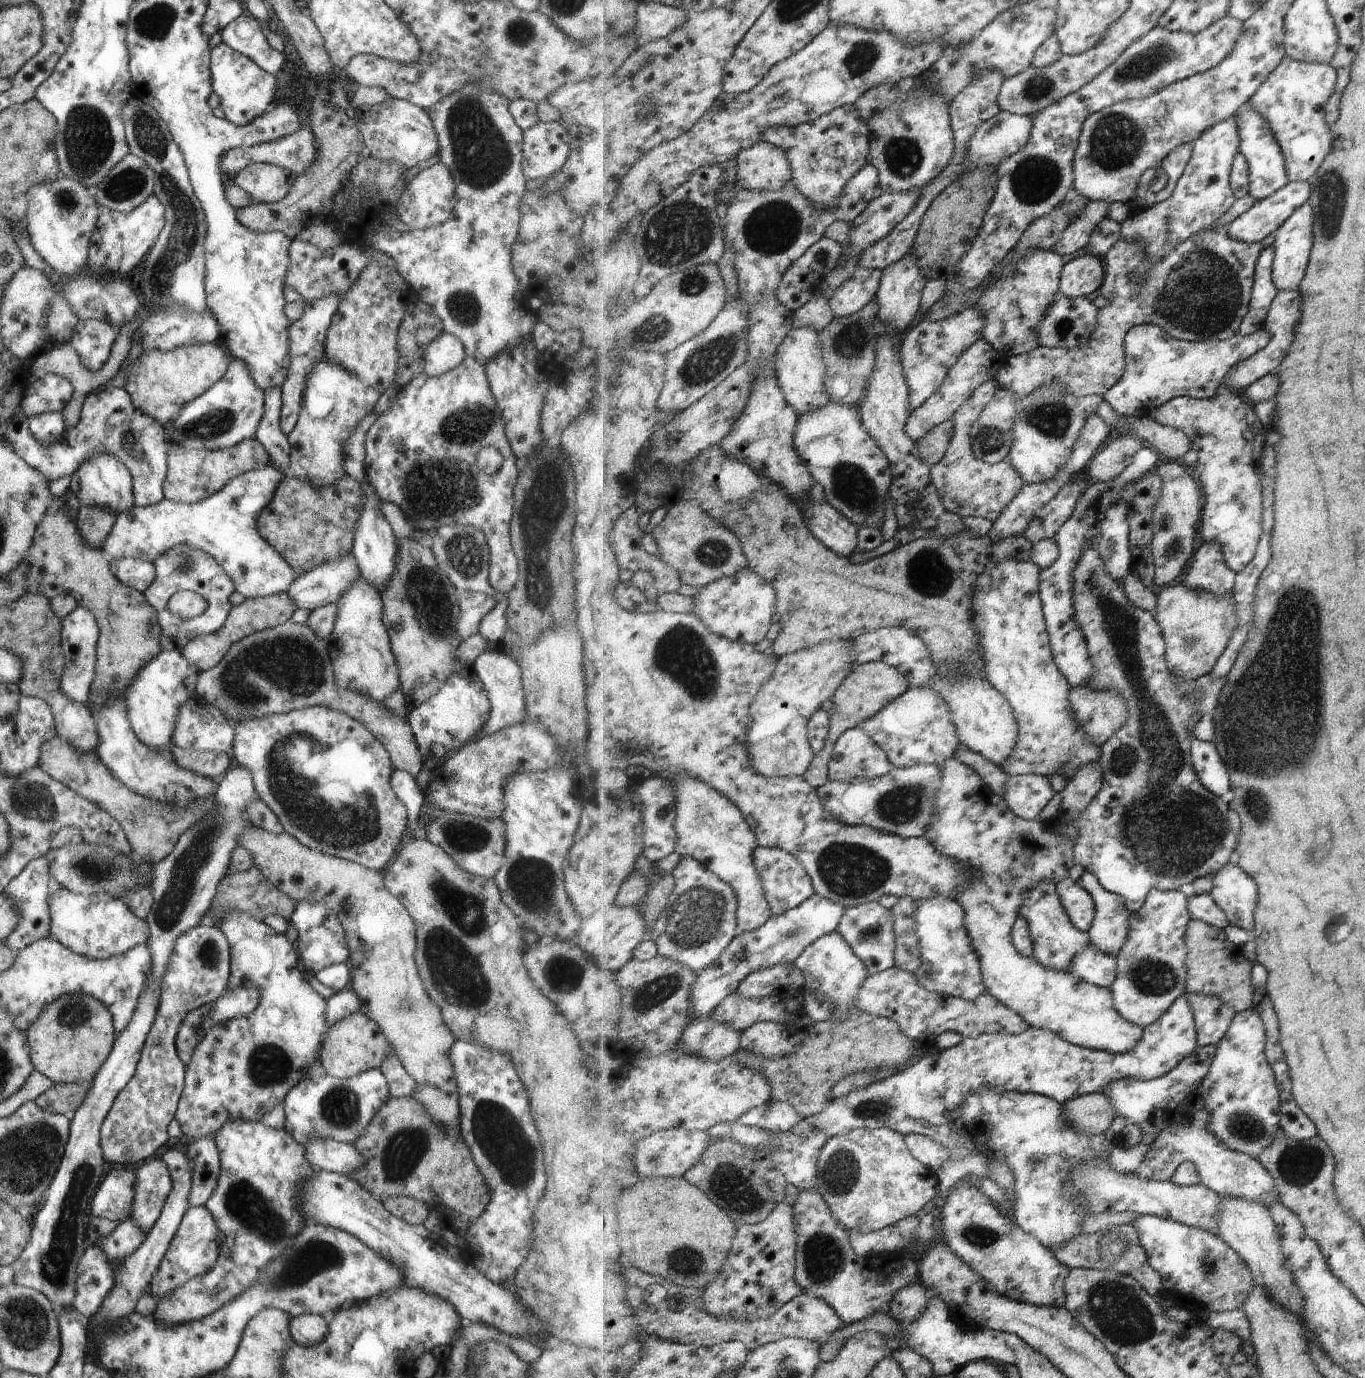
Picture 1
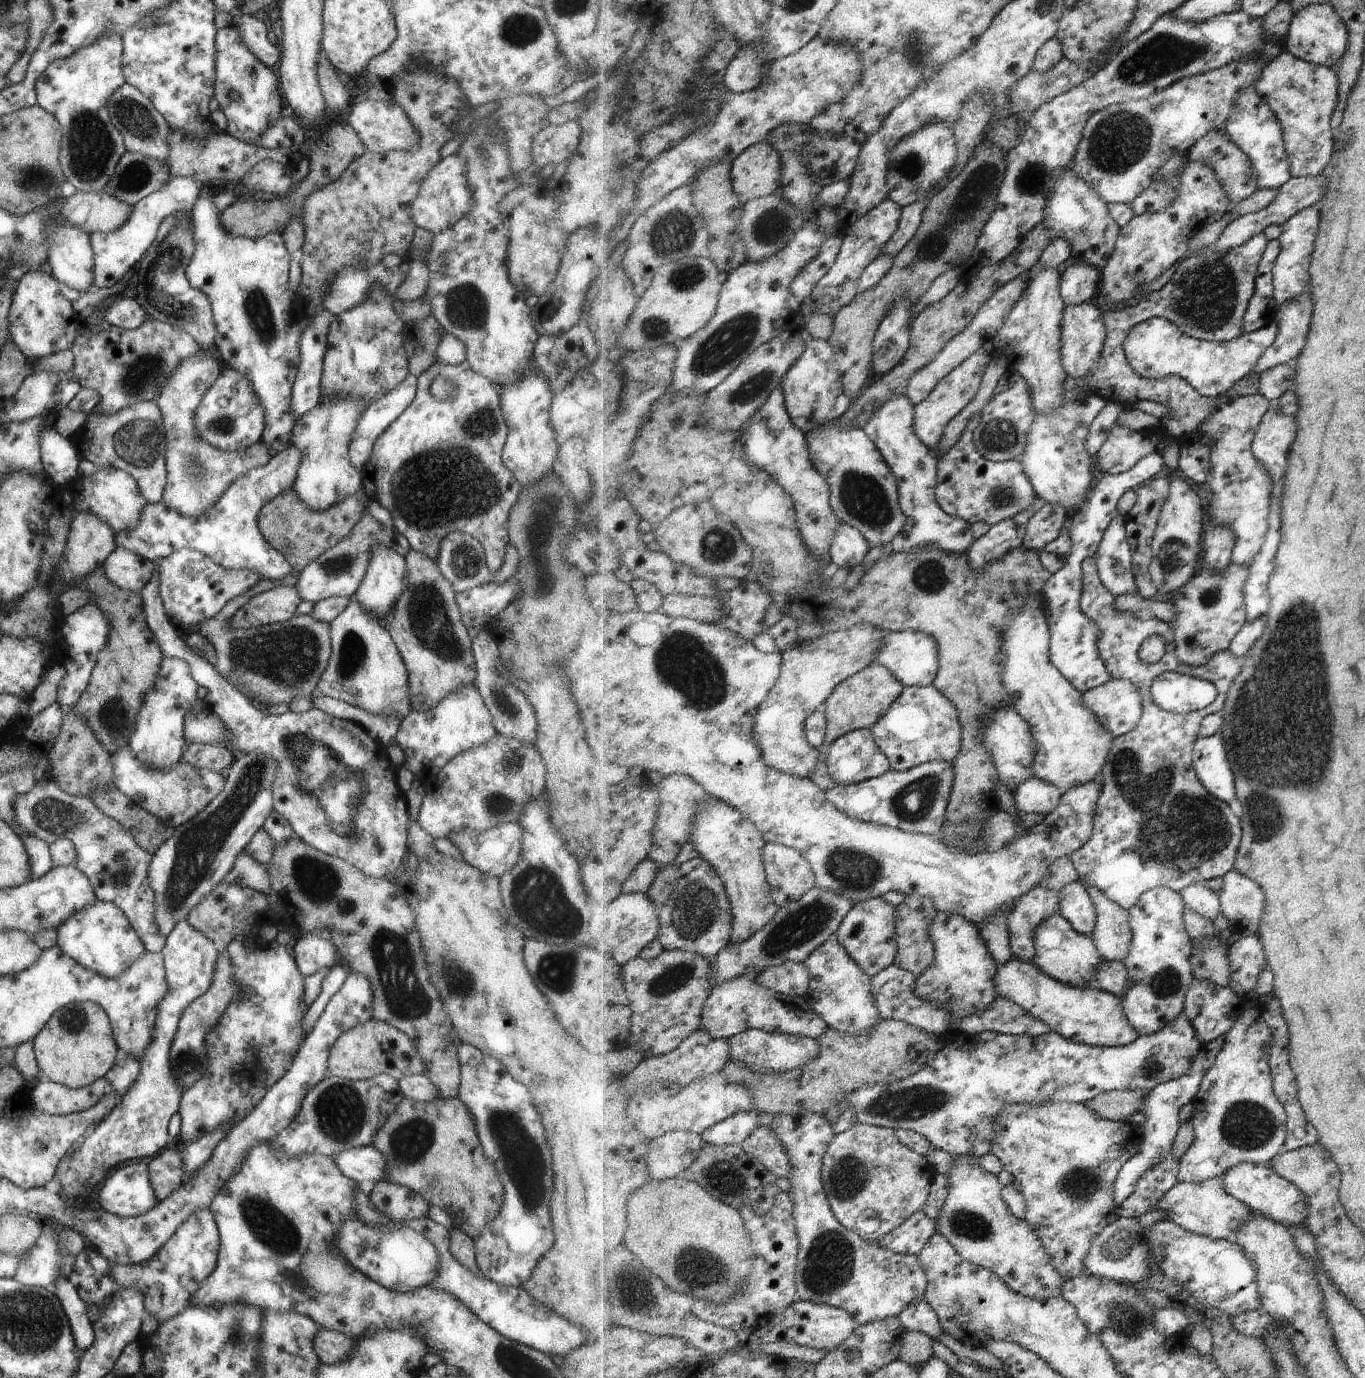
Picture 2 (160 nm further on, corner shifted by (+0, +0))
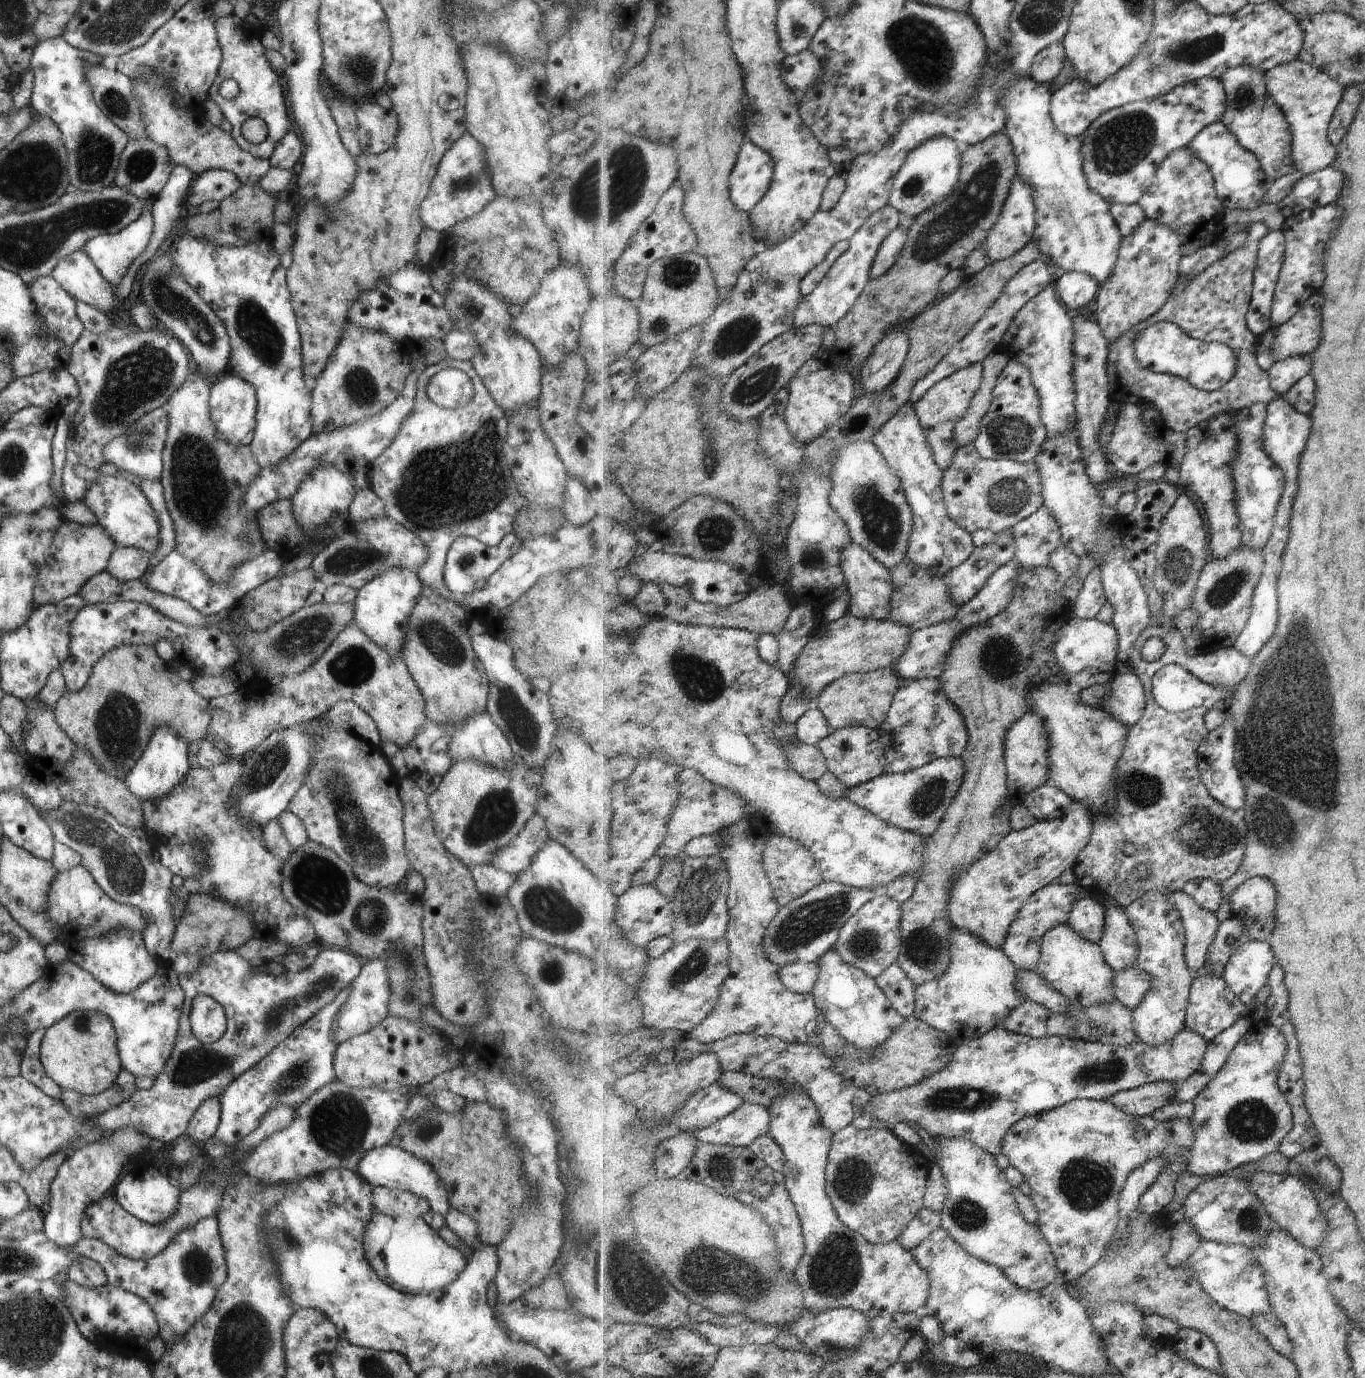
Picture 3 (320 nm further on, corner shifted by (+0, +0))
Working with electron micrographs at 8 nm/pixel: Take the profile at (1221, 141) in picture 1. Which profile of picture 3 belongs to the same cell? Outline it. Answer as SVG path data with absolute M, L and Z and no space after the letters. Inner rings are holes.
M1149 218L1131 236L1123 238L1116 270L1096 296L1096 321L1110 344L1166 306L1181 280L1182 248L1183 240L1175 229Z

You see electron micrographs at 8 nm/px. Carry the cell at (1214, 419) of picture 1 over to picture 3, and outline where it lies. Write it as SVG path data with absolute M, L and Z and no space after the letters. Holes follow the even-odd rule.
M1257 403L1235 413L1238 439L1238 456L1234 461L1238 511L1244 528L1242 542L1250 547L1264 548L1272 538L1276 526L1277 509L1284 496L1287 477L1284 470L1264 449L1264 430L1268 418L1268 406Z

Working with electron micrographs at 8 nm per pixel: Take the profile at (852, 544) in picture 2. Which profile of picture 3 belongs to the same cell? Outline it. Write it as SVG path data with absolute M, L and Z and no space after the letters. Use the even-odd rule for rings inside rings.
M849 543L842 553L842 566L850 595L847 614L860 619L889 620L892 612L892 572L860 544Z

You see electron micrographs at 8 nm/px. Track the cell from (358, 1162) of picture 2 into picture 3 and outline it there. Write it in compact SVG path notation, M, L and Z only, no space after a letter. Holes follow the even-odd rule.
M387 1144L368 1150L357 1163L355 1172L373 1187L380 1186L388 1189L397 1189L398 1191L409 1191L414 1195L420 1196L428 1202L430 1209L435 1214L443 1216L450 1207L448 1190L440 1181L432 1164L397 1145Z

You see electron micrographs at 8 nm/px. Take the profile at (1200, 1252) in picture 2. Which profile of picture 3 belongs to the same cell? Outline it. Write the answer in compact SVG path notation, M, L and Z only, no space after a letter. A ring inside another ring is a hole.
M1203 1240L1197 1252L1179 1267L1193 1269L1197 1273L1205 1292L1208 1292L1213 1300L1231 1312L1249 1318L1273 1312L1266 1288L1264 1270L1252 1249L1246 1246Z

